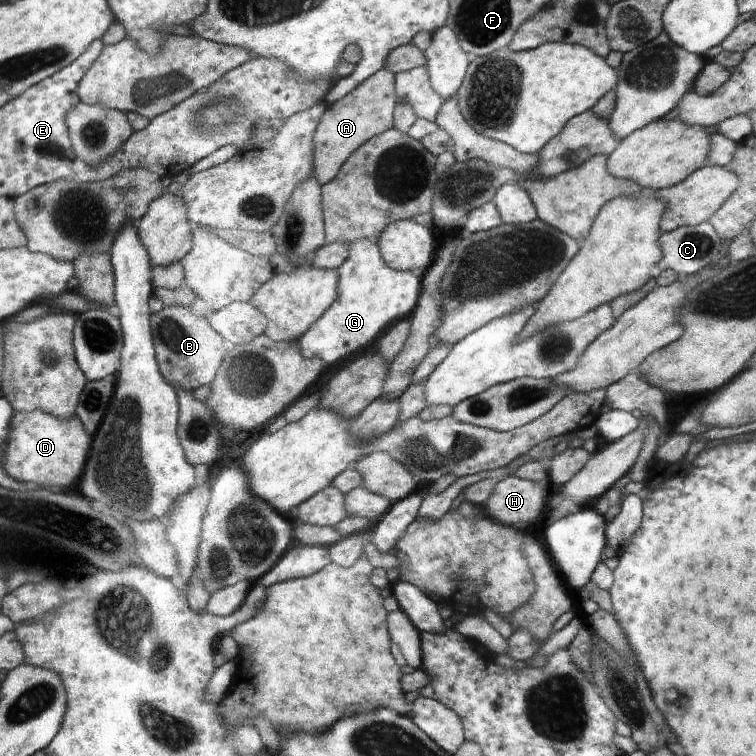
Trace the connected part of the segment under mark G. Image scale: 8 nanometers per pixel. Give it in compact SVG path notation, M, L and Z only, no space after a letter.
M369 239L349 242L348 258L338 267L339 286L336 304L331 304L332 308L328 312L324 311L324 320L317 320L316 326L311 326L306 334L298 340L300 350L305 357L319 356L324 359L329 366L342 360L350 350L360 350L372 344L386 326L392 326L400 319L410 318L414 306L418 306L418 296L420 296L420 280L410 274L393 269L383 259L382 249L377 242Z

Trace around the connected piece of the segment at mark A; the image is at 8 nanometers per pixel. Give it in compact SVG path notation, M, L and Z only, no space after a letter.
M382 68L354 90L328 105L315 132L313 173L321 185L334 179L348 157L367 140L395 126L393 110L396 101L395 74Z

